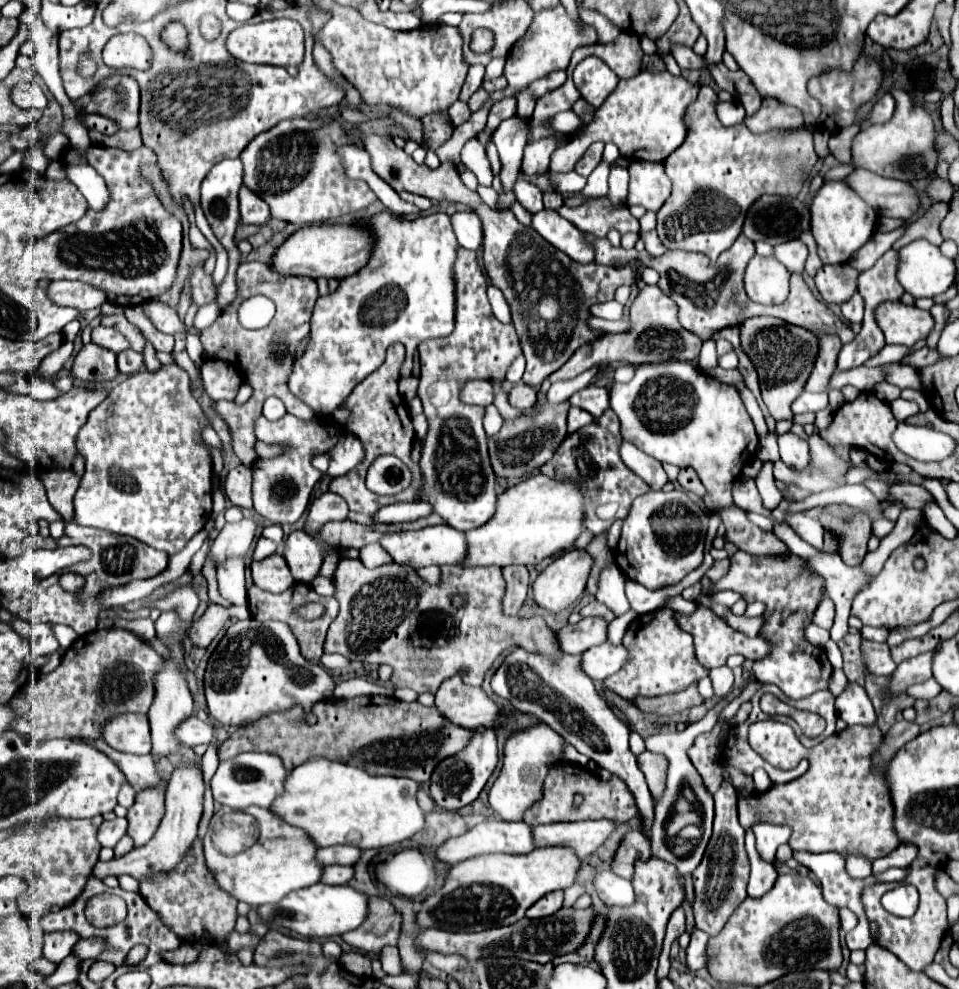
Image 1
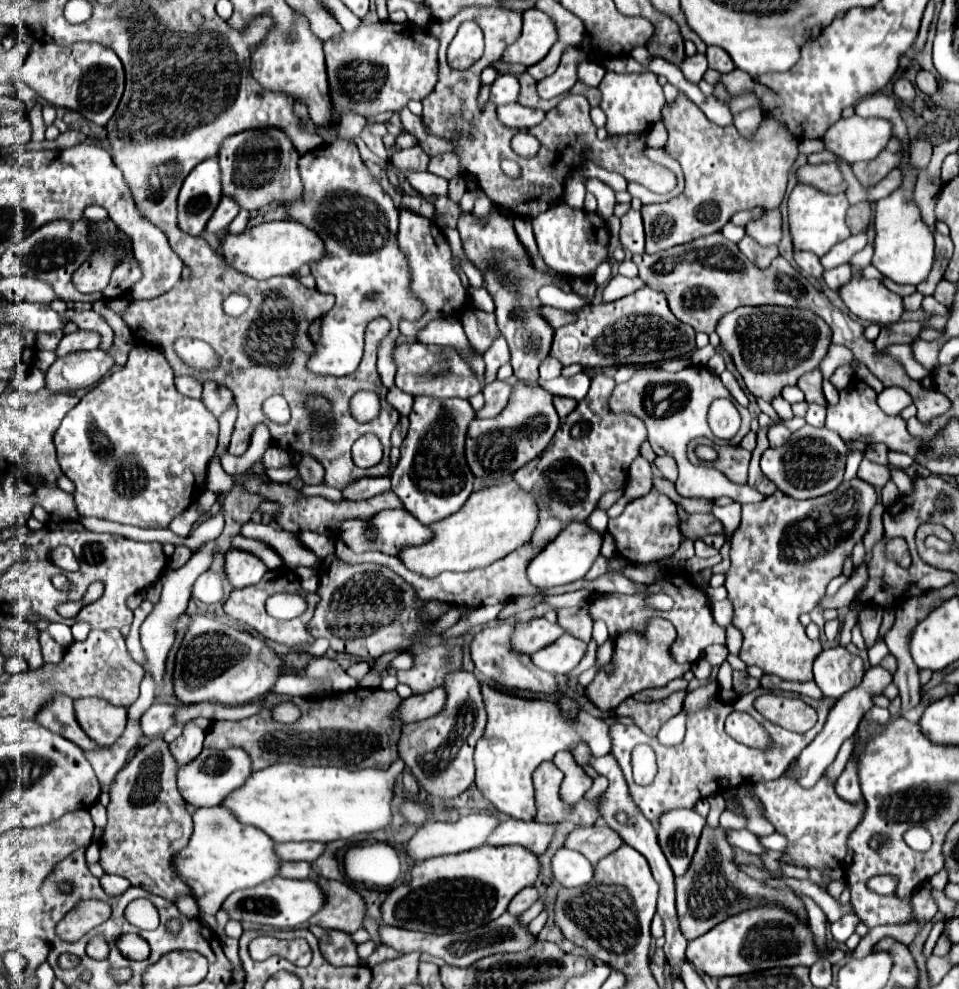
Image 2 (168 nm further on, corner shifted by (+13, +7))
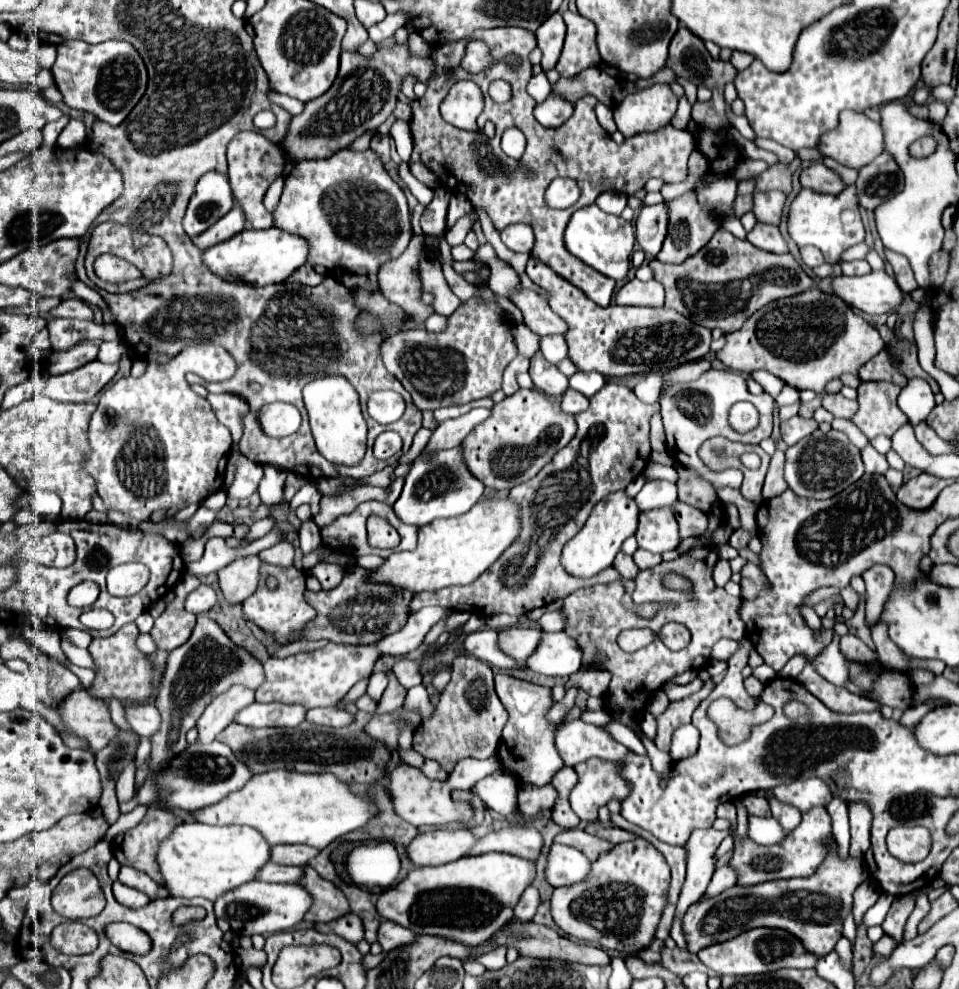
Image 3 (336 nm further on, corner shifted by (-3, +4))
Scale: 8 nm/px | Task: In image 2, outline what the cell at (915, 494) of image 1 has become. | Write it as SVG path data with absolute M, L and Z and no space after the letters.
M862 459L860 469L858 469L858 477L866 483L870 483L876 489L882 489L888 481L890 481L890 467L888 465L878 465L872 463L868 459Z

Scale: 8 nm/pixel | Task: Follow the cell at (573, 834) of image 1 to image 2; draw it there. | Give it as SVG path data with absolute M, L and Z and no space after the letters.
M508 819L496 827L488 839L488 845L522 845L532 853L542 855L554 837L554 831L554 823Z

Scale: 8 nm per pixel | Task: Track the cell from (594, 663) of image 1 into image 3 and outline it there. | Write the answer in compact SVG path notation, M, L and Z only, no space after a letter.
M542 632L542 634L544 638L540 638L540 646L536 646L536 650L532 652L532 658L526 660L528 670L544 676L572 676L574 672L578 672L582 662L582 652L578 644L572 642L572 638L566 636L564 632Z

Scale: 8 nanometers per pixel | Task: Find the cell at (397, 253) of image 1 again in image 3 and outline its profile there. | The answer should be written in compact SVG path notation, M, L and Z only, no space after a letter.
M342 150L332 154L330 158L324 160L306 160L300 162L298 166L292 168L292 172L286 176L284 182L284 190L280 196L280 202L276 206L276 210L272 212L274 218L274 226L280 230L288 230L290 234L296 236L304 236L304 240L308 242L308 262L312 266L320 264L324 268L328 268L328 272L340 280L344 286L350 288L358 288L358 296L356 302L360 308L370 310L374 316L378 316L384 326L382 326L382 334L390 336L398 330L404 328L404 312L400 306L388 302L382 292L378 290L378 268L382 262L390 260L390 258L398 258L408 242L410 242L410 212L408 212L408 204L406 204L406 196L402 192L402 188L388 176L388 172L384 170L380 158L372 152L372 150L364 150L364 152L352 152L352 150Z

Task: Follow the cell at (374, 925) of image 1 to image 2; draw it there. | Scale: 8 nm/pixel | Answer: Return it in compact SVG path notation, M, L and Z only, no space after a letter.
M318 877L318 883L326 893L326 907L310 919L310 925L336 929L350 935L362 929L366 917L366 903L362 895L342 881L328 881Z

